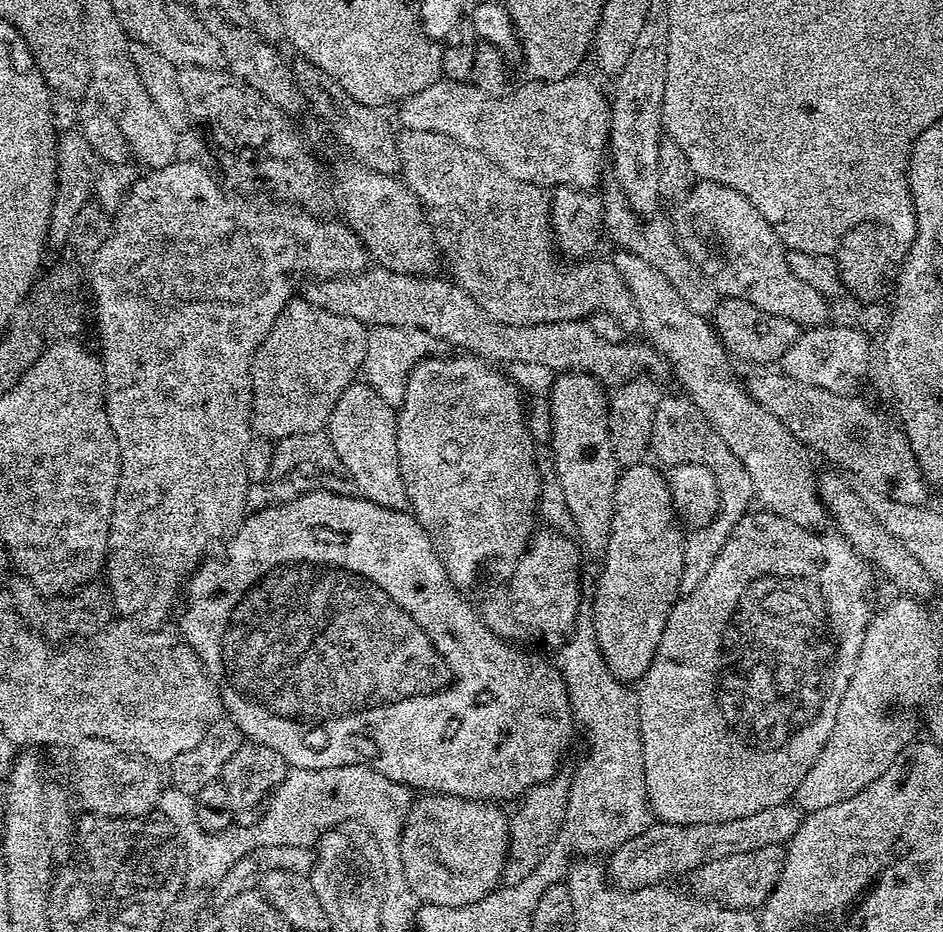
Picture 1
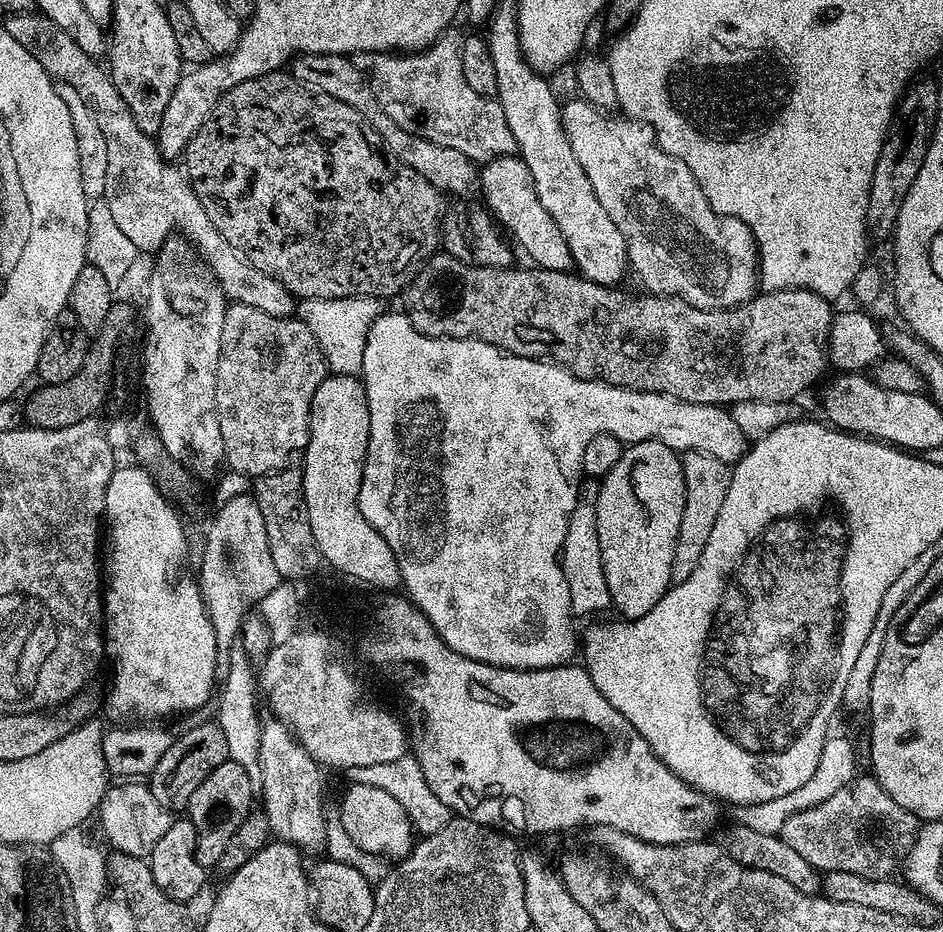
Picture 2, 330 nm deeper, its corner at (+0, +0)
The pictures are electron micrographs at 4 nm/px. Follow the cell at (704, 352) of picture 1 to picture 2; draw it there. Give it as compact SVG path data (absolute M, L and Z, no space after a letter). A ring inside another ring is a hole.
M519 155L497 156L489 160L479 169L478 188L484 191L483 203L490 209L491 215L505 229L512 231L511 239L524 247L531 263L537 268L549 268L559 272L569 271L573 267L570 246L566 246L566 238L562 230L550 218L546 206L538 198L534 190L534 178L530 178L530 170Z

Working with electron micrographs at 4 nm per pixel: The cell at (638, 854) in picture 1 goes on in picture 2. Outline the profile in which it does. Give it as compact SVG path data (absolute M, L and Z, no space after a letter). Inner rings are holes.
M857 775L848 784L842 787L830 798L826 798L820 805L804 809L800 813L788 818L782 826L779 837L784 840L786 846L797 851L805 859L812 870L821 873L834 870L846 870L846 874L862 874L862 878L882 880L893 875L898 865L916 840L916 833L922 827L921 821L913 814L907 812L871 775Z

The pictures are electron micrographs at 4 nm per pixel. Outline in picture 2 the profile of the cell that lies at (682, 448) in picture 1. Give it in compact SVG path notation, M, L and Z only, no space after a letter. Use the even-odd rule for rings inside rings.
M684 452L680 465L684 479L684 509L674 546L672 584L686 582L686 578L694 574L694 566L698 566L702 550L706 550L706 542L710 542L710 533L714 530L714 522L718 522L718 513L722 511L722 502L726 502L726 490L730 490L732 481L732 468L705 452Z

